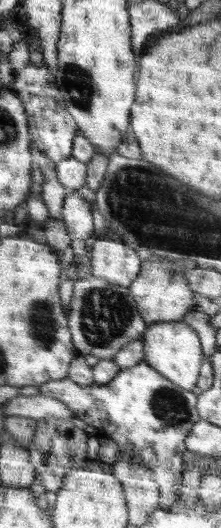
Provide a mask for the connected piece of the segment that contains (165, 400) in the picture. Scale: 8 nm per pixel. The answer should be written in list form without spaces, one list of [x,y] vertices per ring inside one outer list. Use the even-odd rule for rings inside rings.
[[[144,360],[120,370],[116,377],[108,384],[91,384],[91,386],[83,386],[75,384],[71,379],[54,380],[49,383],[42,384],[39,387],[41,394],[53,396],[59,402],[67,404],[71,408],[74,418],[81,420],[87,426],[93,426],[99,430],[99,435],[109,437],[119,446],[120,452],[133,452],[141,459],[141,464],[153,471],[153,479],[159,485],[160,499],[159,508],[167,510],[175,504],[178,494],[183,488],[181,477],[183,477],[183,452],[187,450],[185,439],[193,430],[193,426],[199,421],[197,414],[197,396],[191,394],[191,391],[183,392],[183,388],[176,385],[173,381],[157,372],[155,368],[151,368]]]

